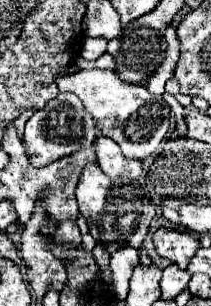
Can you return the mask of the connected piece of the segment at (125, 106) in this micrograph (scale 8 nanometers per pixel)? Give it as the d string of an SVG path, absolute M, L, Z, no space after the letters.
M78 70L66 76L58 74L54 80L60 92L72 92L82 100L84 108L94 116L98 132L112 138L126 158L144 160L156 154L170 124L170 106L162 96L150 94L146 86L122 82L114 70Z

